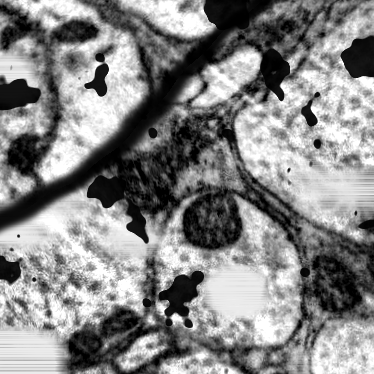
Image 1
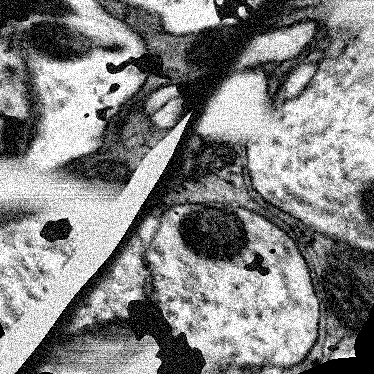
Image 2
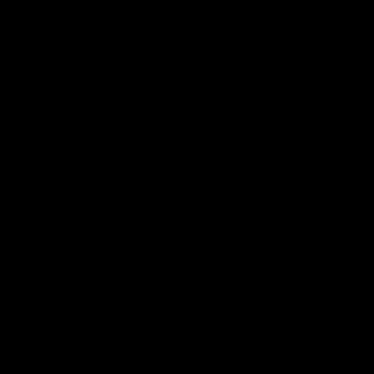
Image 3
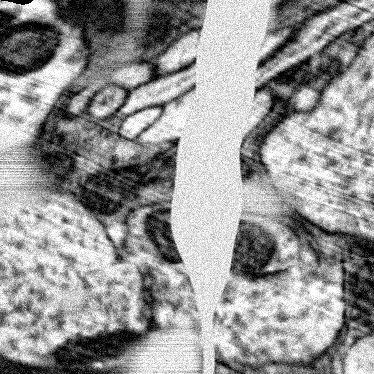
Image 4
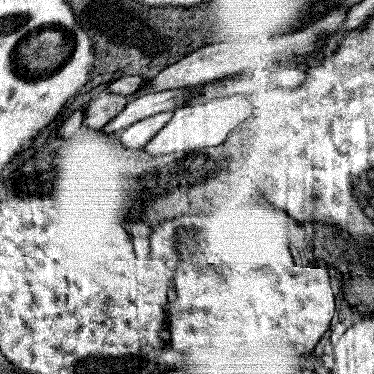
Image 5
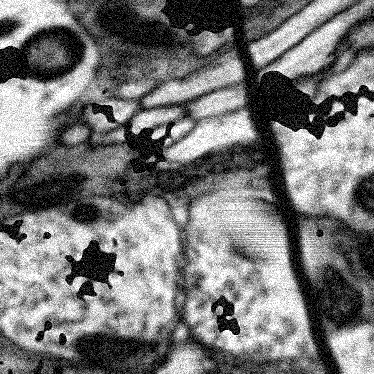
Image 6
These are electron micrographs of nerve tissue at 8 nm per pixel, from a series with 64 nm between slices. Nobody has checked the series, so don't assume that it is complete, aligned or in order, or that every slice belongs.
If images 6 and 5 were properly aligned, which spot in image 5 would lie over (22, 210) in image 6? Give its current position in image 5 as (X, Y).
(8, 198)

